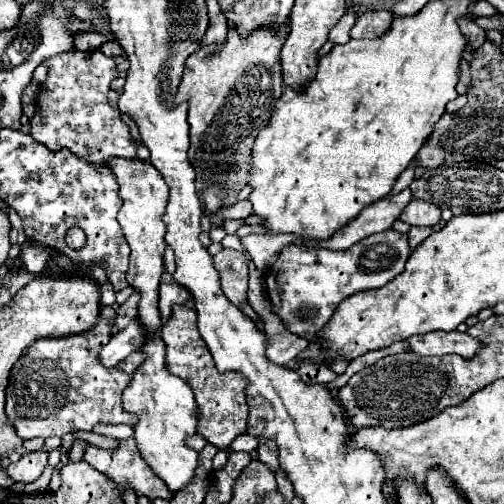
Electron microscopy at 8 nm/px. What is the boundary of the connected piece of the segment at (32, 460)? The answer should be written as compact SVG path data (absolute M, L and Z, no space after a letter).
M35 451L23 455L17 463L11 463L5 471L13 477L13 481L33 483L41 477L45 465L47 465L47 451Z

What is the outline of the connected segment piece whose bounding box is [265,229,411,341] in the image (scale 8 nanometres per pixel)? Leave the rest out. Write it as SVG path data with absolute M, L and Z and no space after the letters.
M393 229L365 237L347 251L287 245L265 275L271 309L291 333L313 341L315 333L331 319L343 299L359 291L379 289L387 285L403 271L409 255L411 247L407 243L407 235Z

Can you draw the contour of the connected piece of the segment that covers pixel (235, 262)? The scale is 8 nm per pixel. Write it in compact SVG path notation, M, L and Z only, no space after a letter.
M223 249L215 257L215 269L221 277L221 289L233 305L247 303L247 257L243 251Z

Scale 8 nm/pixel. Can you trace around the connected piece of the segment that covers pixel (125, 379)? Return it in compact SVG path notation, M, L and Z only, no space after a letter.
M99 319L95 327L91 327L85 333L69 335L69 337L51 337L51 339L37 339L23 355L17 359L9 373L9 385L7 385L7 417L15 425L17 435L21 439L33 439L33 437L51 437L51 435L65 435L71 431L91 431L99 423L137 423L135 415L127 415L121 407L121 393L129 385L131 375L117 371L115 367L107 369L97 361L97 353L103 345L107 345L111 339L111 321Z

